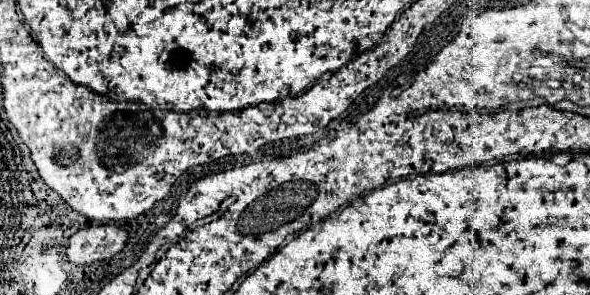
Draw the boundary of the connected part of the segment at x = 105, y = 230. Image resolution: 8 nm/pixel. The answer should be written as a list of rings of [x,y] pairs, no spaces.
[[[97,225],[77,231],[69,239],[67,257],[73,265],[85,265],[117,255],[127,241],[127,233],[115,225]]]

